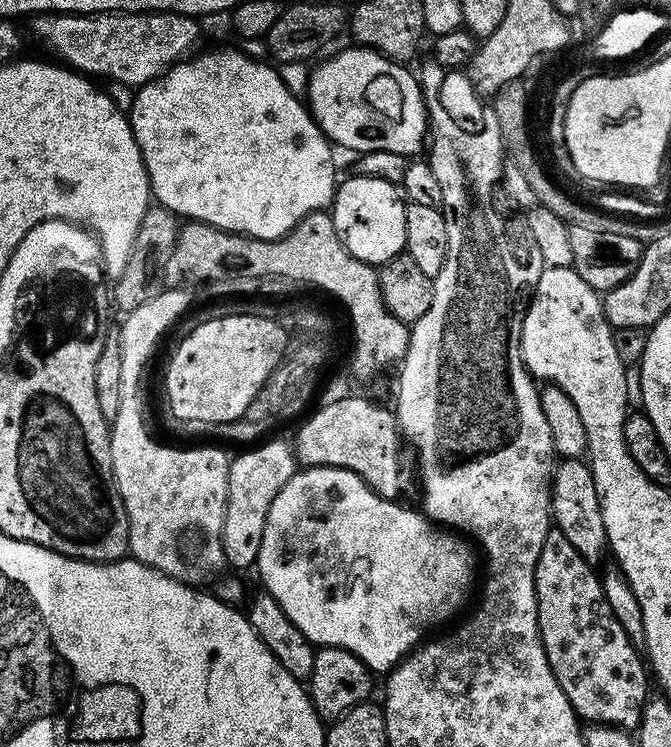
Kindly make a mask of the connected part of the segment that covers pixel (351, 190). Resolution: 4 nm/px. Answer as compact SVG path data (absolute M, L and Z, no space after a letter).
M349 175L349 180L341 179L332 198L330 215L334 222L334 230L338 230L338 238L350 250L354 258L373 266L383 266L386 261L393 260L405 251L406 242L406 200L401 189L390 182L382 182L382 178L366 178Z

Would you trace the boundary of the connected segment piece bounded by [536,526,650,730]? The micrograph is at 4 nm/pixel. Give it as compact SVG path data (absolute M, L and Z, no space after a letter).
M554 526L549 527L546 542L542 542L542 554L538 554L536 597L540 637L546 650L546 658L550 662L550 670L558 686L562 686L577 717L596 726L635 729L639 725L645 703L650 696L648 693L650 676L646 671L645 661L641 653L631 644L626 631L618 624L618 619L611 613L610 606L603 596L599 575L593 565L587 564L578 554L578 550L574 550L574 546L566 542L566 534L562 534Z

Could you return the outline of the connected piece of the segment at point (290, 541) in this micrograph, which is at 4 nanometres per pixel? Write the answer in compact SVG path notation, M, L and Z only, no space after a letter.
M305 467L303 470L297 470L290 478L290 482L286 482L286 486L278 490L278 498L274 498L270 514L266 514L266 530L262 530L262 546L258 550L255 563L255 567L260 568L260 580L264 583L261 584L263 591L269 592L276 599L278 606L286 610L290 622L294 622L294 626L298 626L298 630L302 630L302 634L306 634L306 638L312 641L313 645L353 650L372 648L371 667L381 668L381 673L384 674L391 672L425 639L424 631L427 628L442 623L447 616L454 615L463 606L464 599L468 596L468 587L476 576L476 560L468 549L469 541L461 538L455 531L437 526L427 516L413 508L403 508L396 500L382 498L363 478L345 468Z

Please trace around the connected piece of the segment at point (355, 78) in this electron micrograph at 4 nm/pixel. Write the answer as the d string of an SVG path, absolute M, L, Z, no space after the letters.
M351 47L322 61L308 76L306 107L316 125L333 145L341 144L352 154L390 150L412 158L423 153L430 121L417 73L372 48Z

